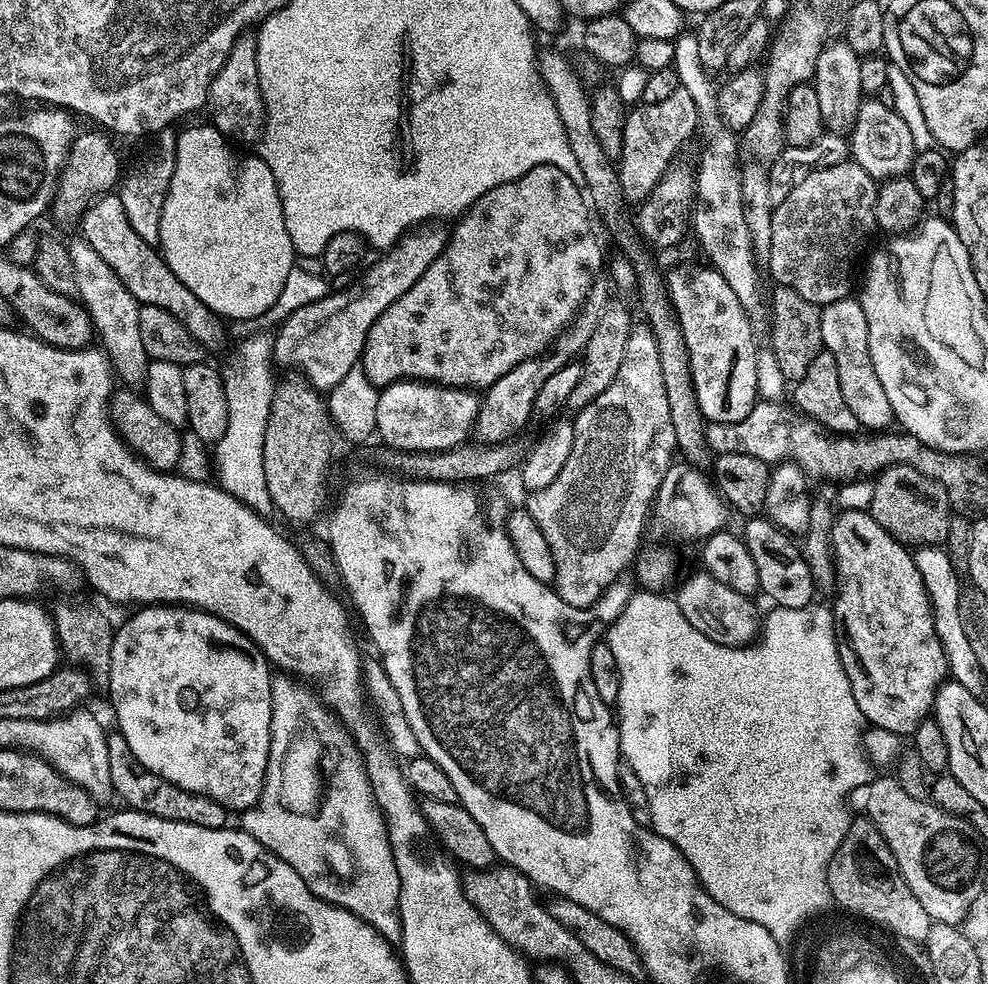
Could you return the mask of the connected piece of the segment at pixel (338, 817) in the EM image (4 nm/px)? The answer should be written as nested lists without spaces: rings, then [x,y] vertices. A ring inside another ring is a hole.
[[[280,674],[272,681],[272,717],[270,718],[270,758],[266,766],[266,778],[262,786],[262,794],[253,808],[248,808],[239,817],[239,827],[246,834],[250,834],[267,852],[273,852],[282,862],[286,862],[306,882],[306,886],[318,898],[322,898],[327,904],[336,904],[352,912],[363,920],[365,924],[380,933],[389,944],[396,946],[400,942],[400,883],[398,882],[398,870],[394,866],[394,856],[388,842],[388,831],[384,826],[384,816],[380,813],[380,807],[372,793],[372,784],[368,781],[366,762],[362,753],[353,742],[353,739],[343,732],[336,723],[337,717],[319,703],[312,704],[311,700],[298,692],[293,681],[287,675]]]

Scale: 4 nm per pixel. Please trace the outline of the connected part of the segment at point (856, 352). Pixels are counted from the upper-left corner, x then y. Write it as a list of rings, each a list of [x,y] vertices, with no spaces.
[[[849,294],[838,302],[825,304],[821,307],[820,317],[823,351],[834,354],[834,363],[838,365],[838,383],[842,386],[842,398],[846,406],[850,406],[854,418],[858,418],[861,429],[887,429],[894,420],[892,407],[890,398],[886,398],[886,389],[874,371],[874,362],[870,362],[870,330],[866,330],[866,314],[859,299]]]

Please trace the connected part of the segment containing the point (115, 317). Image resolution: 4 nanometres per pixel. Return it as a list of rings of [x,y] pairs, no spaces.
[[[76,236],[68,243],[68,253],[74,264],[74,274],[78,283],[79,301],[88,309],[95,335],[100,336],[99,343],[109,360],[117,377],[125,380],[125,385],[132,386],[135,382],[143,381],[148,369],[146,346],[142,346],[142,337],[138,331],[138,310],[140,304],[130,294],[122,280],[105,262],[98,252],[82,236]]]

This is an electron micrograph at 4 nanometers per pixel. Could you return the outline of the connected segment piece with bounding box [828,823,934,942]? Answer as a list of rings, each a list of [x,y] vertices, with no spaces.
[[[859,823],[852,828],[839,856],[832,861],[828,870],[828,885],[833,901],[837,905],[840,903],[846,911],[865,916],[865,921],[887,930],[895,937],[927,941],[934,922],[926,910],[922,910],[922,902],[914,898],[914,890],[906,886],[890,846],[886,846],[886,840],[874,825]]]

